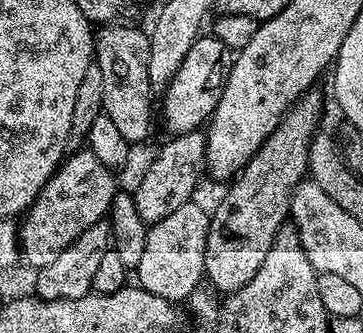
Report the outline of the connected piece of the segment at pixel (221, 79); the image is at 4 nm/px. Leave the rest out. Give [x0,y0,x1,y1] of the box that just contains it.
[161,34,232,133]

